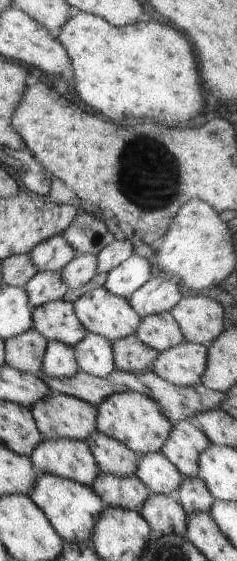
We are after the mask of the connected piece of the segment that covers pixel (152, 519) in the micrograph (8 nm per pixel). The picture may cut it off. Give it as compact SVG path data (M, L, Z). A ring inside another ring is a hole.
M151 494L138 512L153 532L169 536L186 534L188 514L175 495Z

